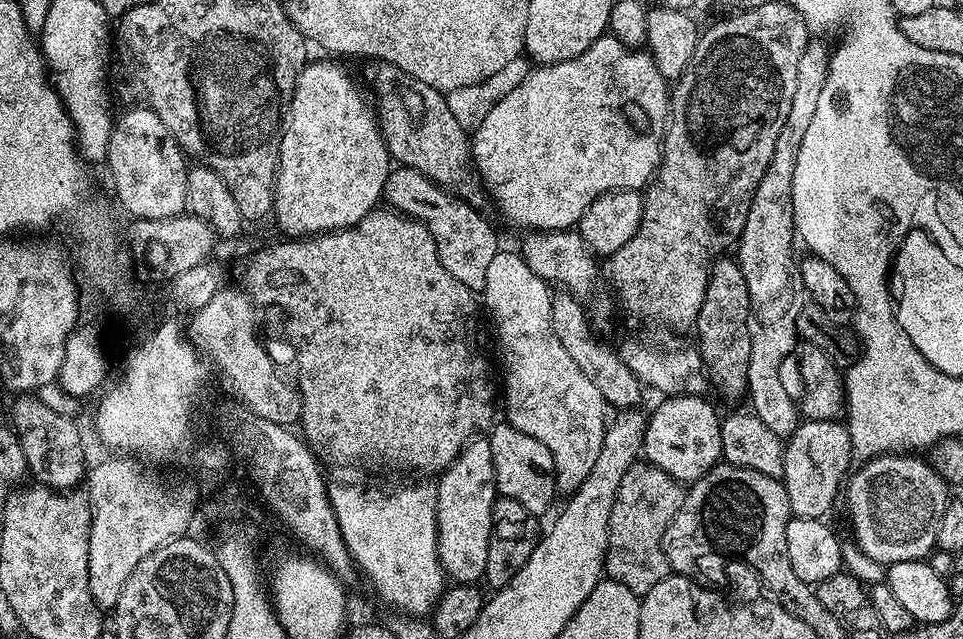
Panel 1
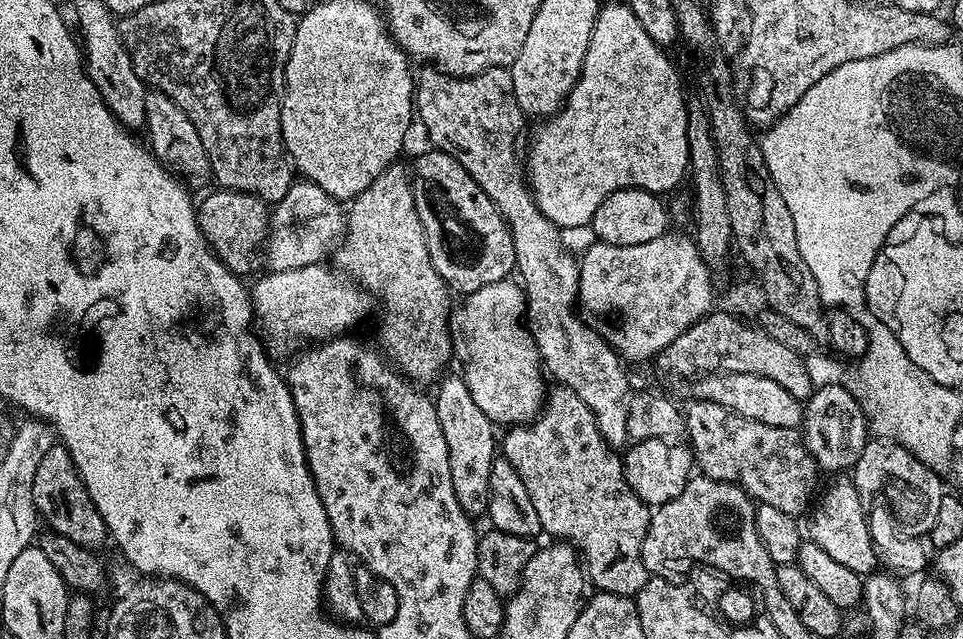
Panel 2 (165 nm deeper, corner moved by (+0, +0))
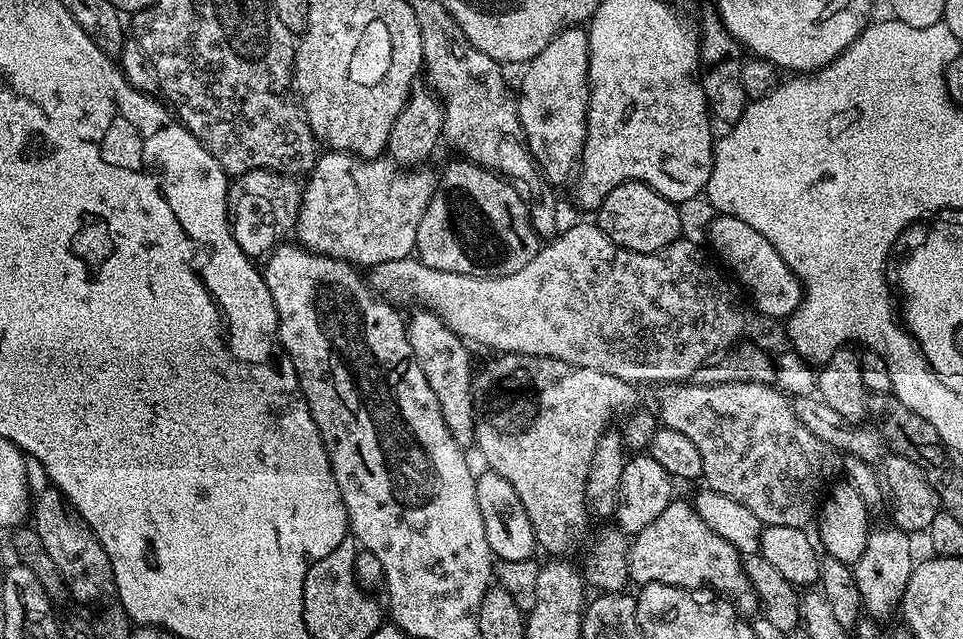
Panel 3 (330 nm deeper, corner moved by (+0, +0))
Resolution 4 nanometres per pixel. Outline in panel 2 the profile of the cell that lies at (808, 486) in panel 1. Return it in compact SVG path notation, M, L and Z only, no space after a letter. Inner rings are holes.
M830 384L817 387L804 404L802 435L817 469L824 471L825 468L829 474L844 474L855 468L858 458L862 458L862 450L870 439L870 429L864 411L849 390Z

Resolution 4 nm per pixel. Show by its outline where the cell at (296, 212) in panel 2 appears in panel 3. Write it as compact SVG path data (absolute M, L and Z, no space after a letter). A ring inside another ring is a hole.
M327 151L319 155L316 159L316 164L309 172L305 179L301 191L301 203L299 214L296 216L296 223L294 225L294 236L297 243L304 249L310 252L318 253L320 256L332 257L335 260L344 260L354 266L363 268L373 268L382 262L398 261L407 259L416 247L418 222L421 221L422 214L425 212L426 206L429 204L429 198L432 197L433 183L422 174L418 174L416 170L410 170L406 175L400 173L389 161L382 158L374 160L361 160L360 157L354 157L345 152Z

